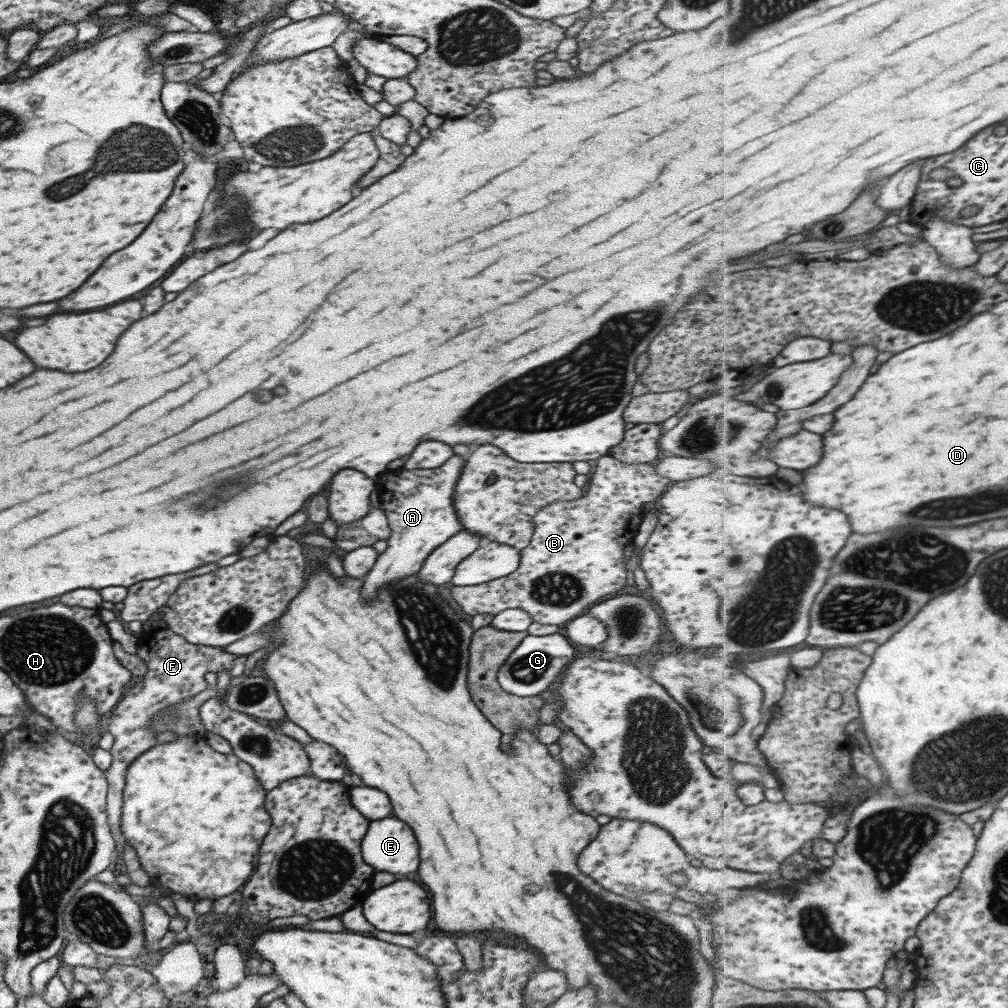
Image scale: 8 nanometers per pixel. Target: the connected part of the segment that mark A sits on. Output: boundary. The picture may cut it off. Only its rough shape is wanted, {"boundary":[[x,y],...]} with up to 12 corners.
{"boundary":[[464,459],[384,470],[390,530],[362,578],[369,602],[417,573],[462,529],[452,496]]}

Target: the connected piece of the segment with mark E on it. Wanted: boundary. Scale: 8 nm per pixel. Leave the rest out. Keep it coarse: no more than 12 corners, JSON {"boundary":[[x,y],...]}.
{"boundary":[[373,820],[363,862],[389,874],[417,870],[417,844],[401,820]]}

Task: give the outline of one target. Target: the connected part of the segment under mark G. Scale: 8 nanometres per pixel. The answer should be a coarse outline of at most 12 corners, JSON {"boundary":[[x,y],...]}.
{"boundary":[[561,632],[525,635],[496,672],[532,697],[575,658]]}

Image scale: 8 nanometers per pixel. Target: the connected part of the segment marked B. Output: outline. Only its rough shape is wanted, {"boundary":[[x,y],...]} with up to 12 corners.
{"boundary":[[595,460],[534,514],[511,574],[451,587],[463,614],[561,626],[615,596],[622,548],[671,482]]}

